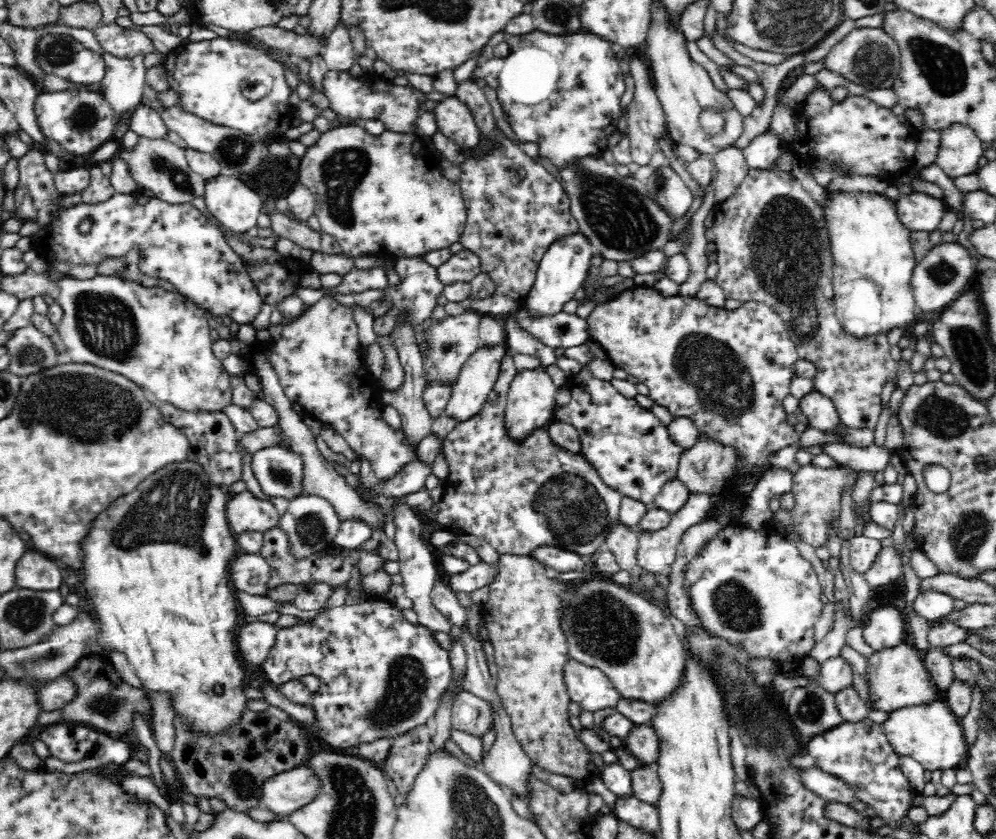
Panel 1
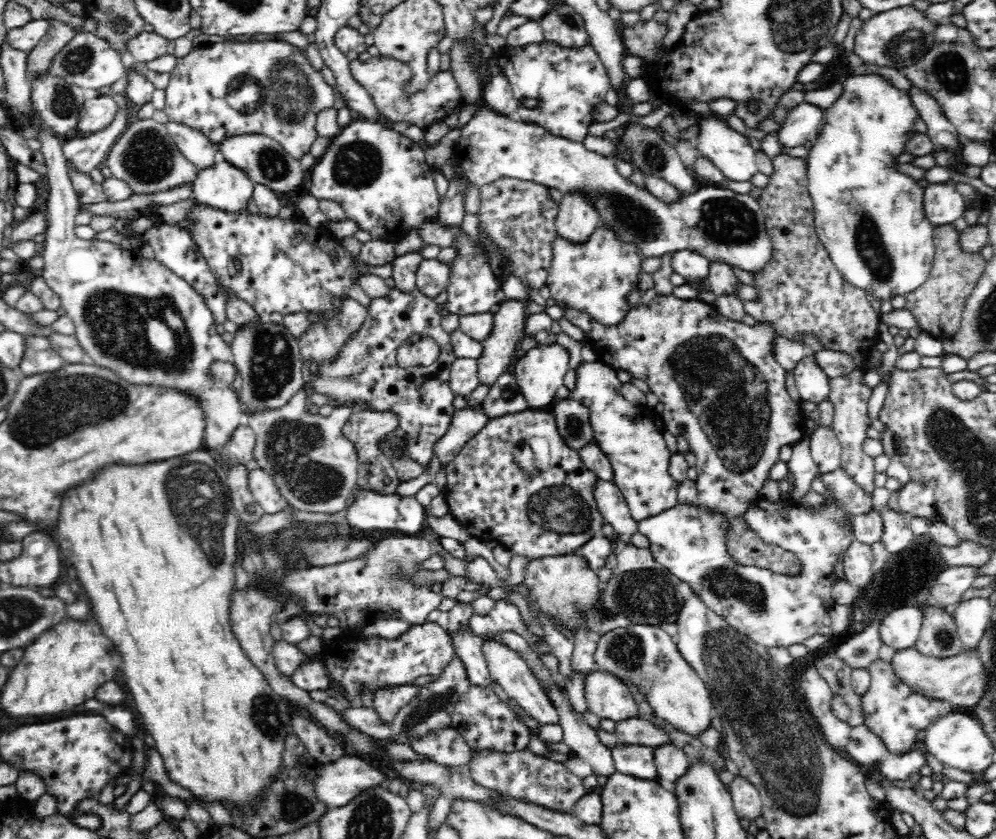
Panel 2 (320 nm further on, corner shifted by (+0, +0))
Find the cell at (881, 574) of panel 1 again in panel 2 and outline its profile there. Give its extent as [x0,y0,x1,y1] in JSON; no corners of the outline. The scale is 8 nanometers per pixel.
[880,506,914,557]

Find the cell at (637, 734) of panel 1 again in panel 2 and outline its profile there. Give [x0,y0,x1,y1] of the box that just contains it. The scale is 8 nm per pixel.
[652,742,690,786]

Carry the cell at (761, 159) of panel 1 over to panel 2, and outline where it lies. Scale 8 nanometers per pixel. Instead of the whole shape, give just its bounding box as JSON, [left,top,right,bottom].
[776,102,824,148]

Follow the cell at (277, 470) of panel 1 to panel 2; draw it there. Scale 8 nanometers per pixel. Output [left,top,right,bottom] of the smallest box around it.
[246,387,360,513]

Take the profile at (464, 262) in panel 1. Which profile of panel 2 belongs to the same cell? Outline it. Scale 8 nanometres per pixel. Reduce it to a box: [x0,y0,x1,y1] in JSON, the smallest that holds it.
[415,259,452,298]

